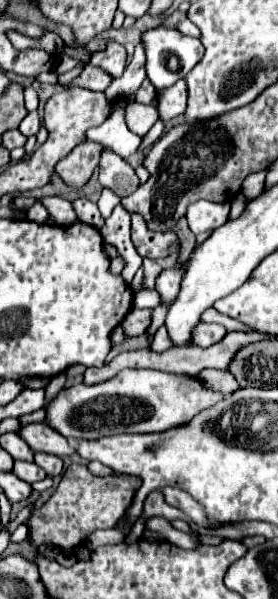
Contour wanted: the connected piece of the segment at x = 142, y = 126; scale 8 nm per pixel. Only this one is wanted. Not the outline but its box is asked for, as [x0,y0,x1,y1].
[126,102,158,136]

